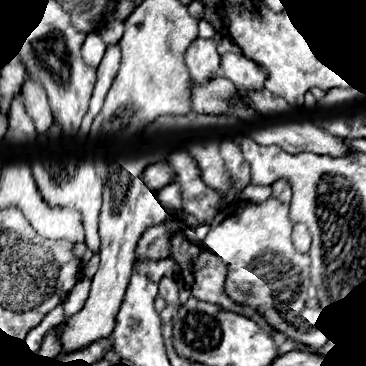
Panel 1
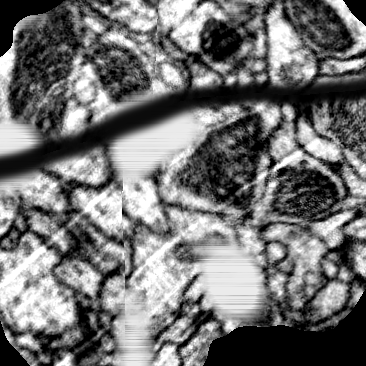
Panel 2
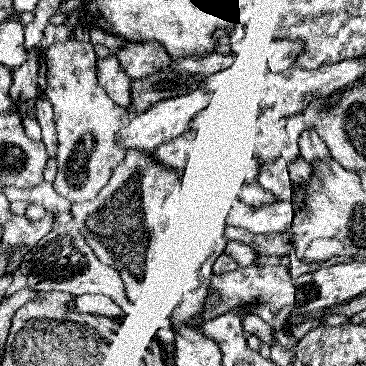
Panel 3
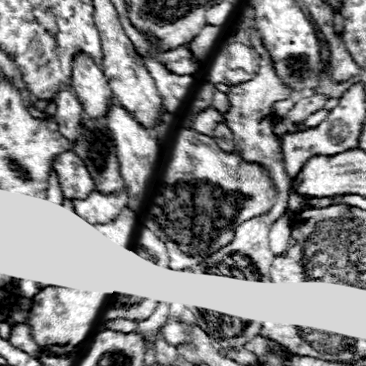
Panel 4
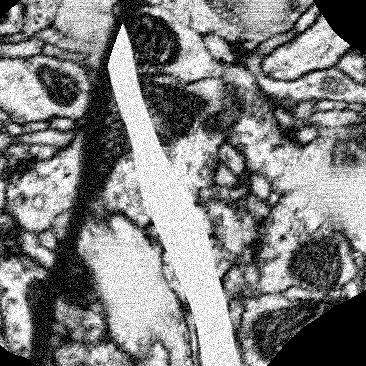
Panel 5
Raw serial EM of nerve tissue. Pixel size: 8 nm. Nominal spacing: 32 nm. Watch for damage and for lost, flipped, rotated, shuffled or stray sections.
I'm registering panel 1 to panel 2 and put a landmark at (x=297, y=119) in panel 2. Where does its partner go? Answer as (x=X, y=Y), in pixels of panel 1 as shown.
(x=86, y=238)

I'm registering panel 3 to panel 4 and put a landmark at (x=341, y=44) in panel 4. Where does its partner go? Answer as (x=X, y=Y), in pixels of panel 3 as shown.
(x=321, y=323)

